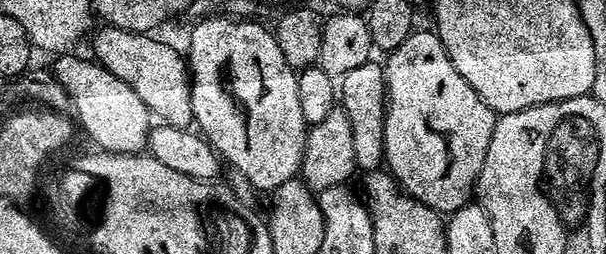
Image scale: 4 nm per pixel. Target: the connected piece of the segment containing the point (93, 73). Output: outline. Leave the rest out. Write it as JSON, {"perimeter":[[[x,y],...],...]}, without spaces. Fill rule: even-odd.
{"perimeter":[[[59,55],[54,58],[54,80],[61,83],[66,90],[70,104],[75,105],[78,124],[96,141],[100,150],[108,153],[142,154],[147,147],[147,136],[153,128],[153,115],[141,103],[137,91],[129,87],[117,75],[113,75],[94,60],[86,61],[76,55]]]}

